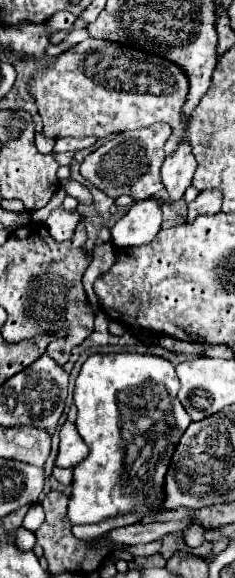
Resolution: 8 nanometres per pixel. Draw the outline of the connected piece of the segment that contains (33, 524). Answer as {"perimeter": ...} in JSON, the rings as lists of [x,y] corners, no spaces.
{"perimeter":[[[37,502],[37,504],[33,504],[33,506],[29,508],[29,512],[27,512],[25,520],[23,520],[23,526],[29,528],[29,530],[37,530],[43,522],[45,522],[45,512],[43,512],[41,502]]]}

